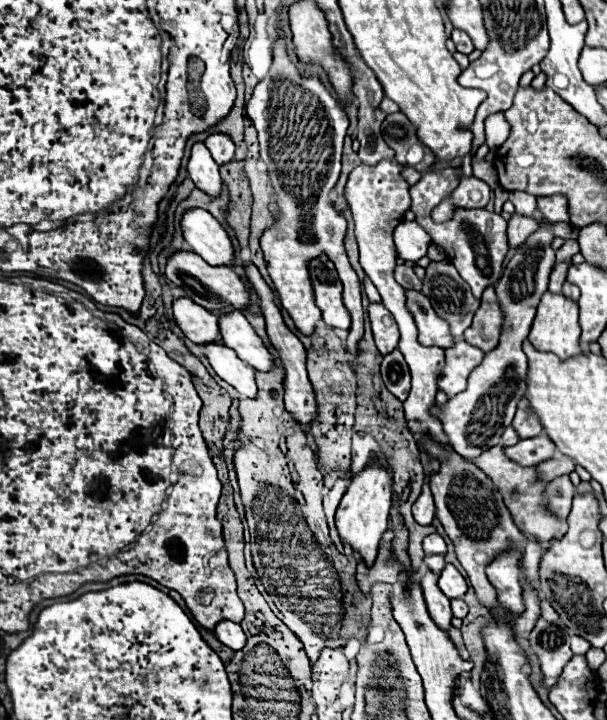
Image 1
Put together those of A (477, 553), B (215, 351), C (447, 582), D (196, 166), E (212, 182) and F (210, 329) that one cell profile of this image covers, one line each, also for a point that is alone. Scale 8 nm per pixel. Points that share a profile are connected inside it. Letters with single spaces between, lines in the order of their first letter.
A
B
C
D E
F

